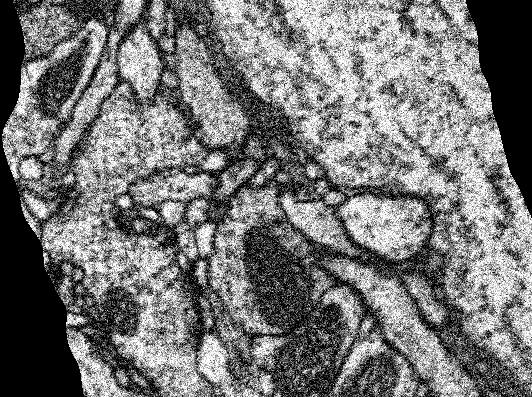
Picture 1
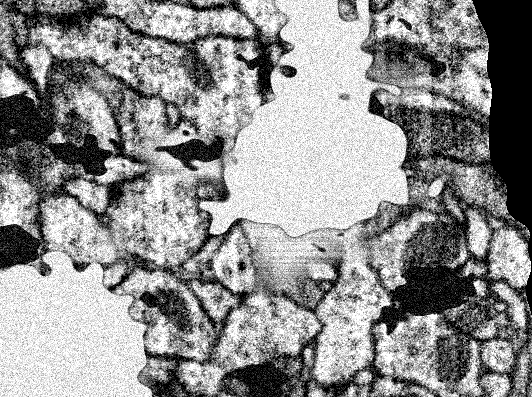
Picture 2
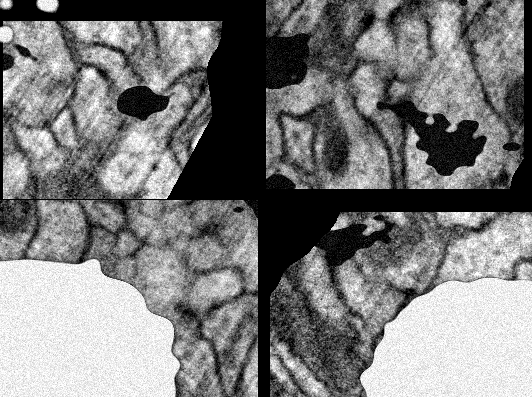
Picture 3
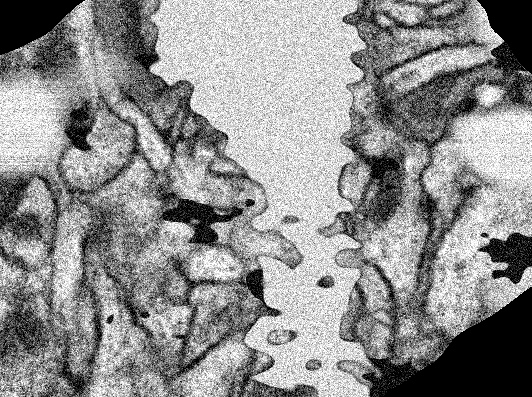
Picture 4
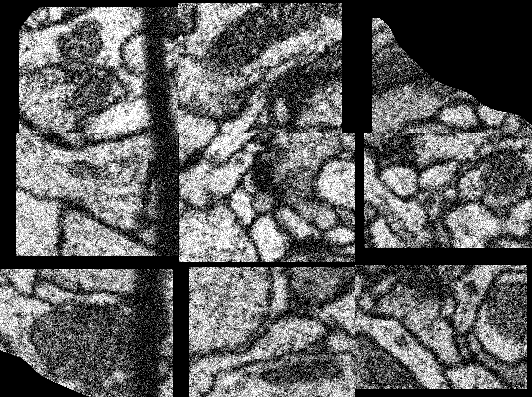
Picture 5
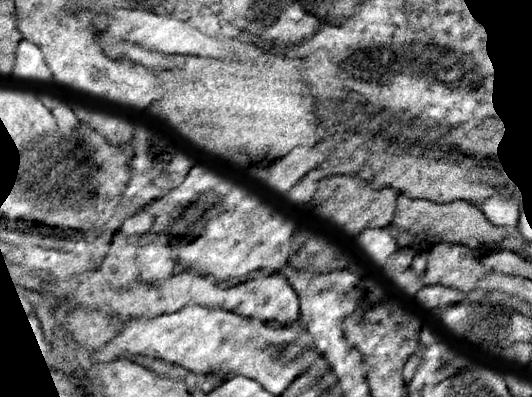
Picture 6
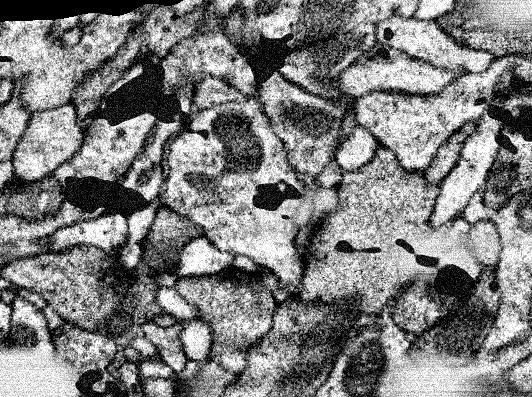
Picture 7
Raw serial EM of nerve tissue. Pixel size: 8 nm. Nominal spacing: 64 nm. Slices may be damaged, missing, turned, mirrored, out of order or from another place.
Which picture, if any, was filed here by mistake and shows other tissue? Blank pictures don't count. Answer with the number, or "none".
1

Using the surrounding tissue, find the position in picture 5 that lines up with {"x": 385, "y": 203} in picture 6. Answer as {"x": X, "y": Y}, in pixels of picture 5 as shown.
{"x": 328, "y": 136}

